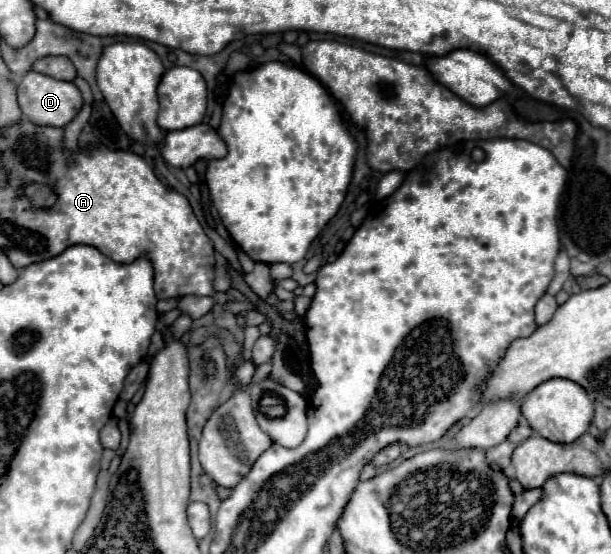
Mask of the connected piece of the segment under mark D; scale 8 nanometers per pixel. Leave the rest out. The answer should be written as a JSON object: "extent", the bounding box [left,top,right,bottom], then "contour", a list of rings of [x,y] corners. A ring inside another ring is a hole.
{"extent":[18,71,82,127],"contour":[[[30,71],[18,85],[18,105],[22,109],[22,115],[30,119],[36,125],[52,125],[52,127],[64,127],[68,125],[76,113],[82,107],[82,95],[80,89],[70,81],[58,81],[50,79],[42,73]]]}

